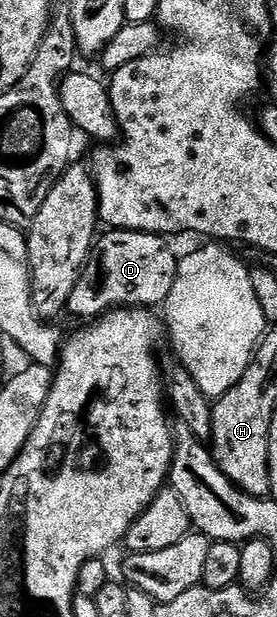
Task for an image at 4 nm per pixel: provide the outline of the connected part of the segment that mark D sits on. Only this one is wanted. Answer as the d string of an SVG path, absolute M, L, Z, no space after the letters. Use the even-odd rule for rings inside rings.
M114 229L105 234L92 246L82 275L78 283L74 283L67 312L76 317L88 317L84 319L95 319L121 307L163 306L170 295L170 287L174 287L178 253L158 233Z

